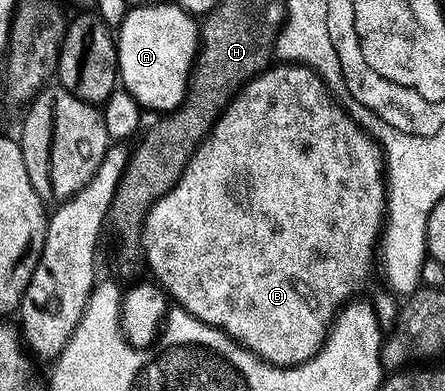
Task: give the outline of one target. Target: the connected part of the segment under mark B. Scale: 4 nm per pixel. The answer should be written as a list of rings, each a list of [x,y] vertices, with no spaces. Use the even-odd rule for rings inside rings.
[[[281,62],[279,65],[269,66],[254,76],[248,83],[245,83],[238,92],[229,101],[228,107],[217,117],[212,130],[204,138],[204,142],[195,151],[181,175],[181,179],[165,196],[156,202],[146,213],[143,227],[141,229],[141,245],[143,247],[143,262],[147,270],[152,270],[156,277],[155,282],[162,288],[164,294],[175,306],[189,311],[198,321],[206,321],[206,325],[217,327],[225,331],[232,339],[240,343],[240,346],[252,351],[259,359],[264,359],[267,363],[273,363],[275,367],[296,367],[299,363],[304,363],[307,359],[313,359],[320,351],[320,346],[324,343],[324,338],[328,336],[328,328],[332,326],[332,320],[336,317],[336,312],[353,298],[352,295],[368,279],[368,274],[374,267],[374,256],[378,251],[378,240],[381,230],[384,226],[384,216],[386,214],[386,204],[388,201],[388,184],[385,183],[385,164],[384,154],[376,140],[362,130],[359,125],[349,117],[347,111],[336,102],[333,94],[329,91],[327,84],[309,67],[301,66],[299,63]]]

